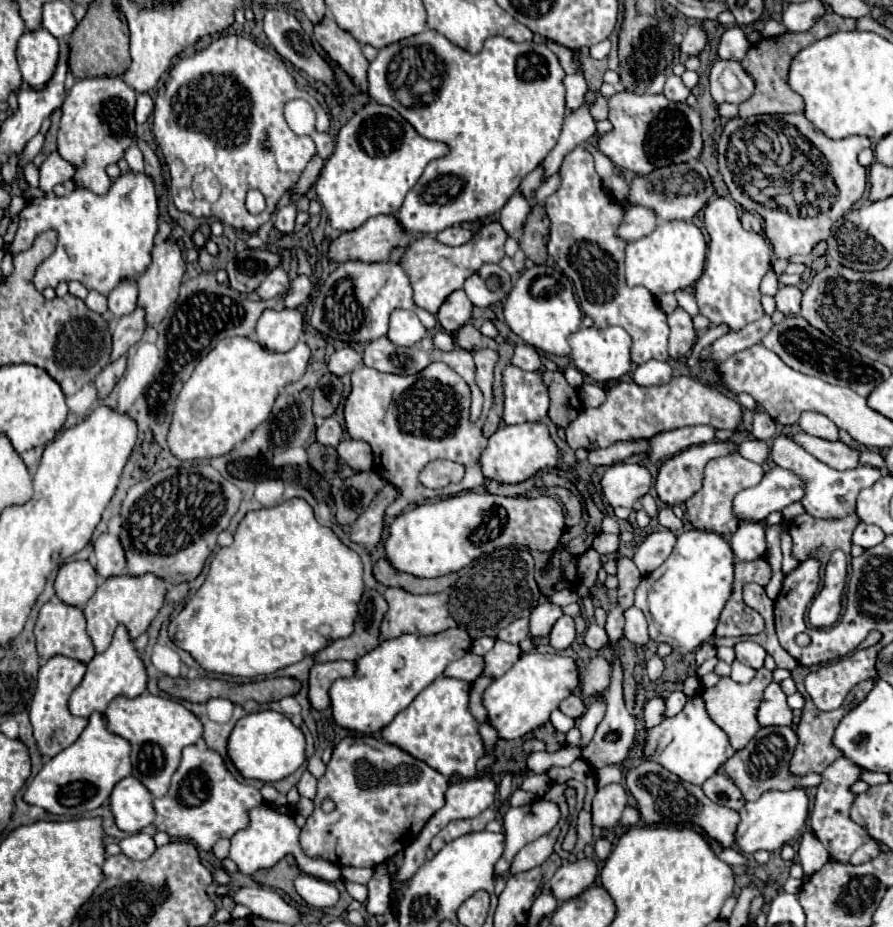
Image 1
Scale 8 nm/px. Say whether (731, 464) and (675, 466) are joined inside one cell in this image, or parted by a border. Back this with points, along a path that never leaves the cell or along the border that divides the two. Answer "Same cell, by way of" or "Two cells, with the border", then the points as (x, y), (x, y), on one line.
Two cells, with the border (685, 504), (690, 497), (693, 497), (702, 488), (704, 471), (708, 461), (739, 452)

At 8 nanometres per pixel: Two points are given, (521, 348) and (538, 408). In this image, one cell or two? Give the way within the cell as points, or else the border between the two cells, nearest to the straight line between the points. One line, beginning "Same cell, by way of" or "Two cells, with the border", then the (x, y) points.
Two cells, with the border (511, 364), (516, 365), (516, 367), (520, 367), (520, 369), (523, 369), (524, 371), (534, 372), (540, 370)

